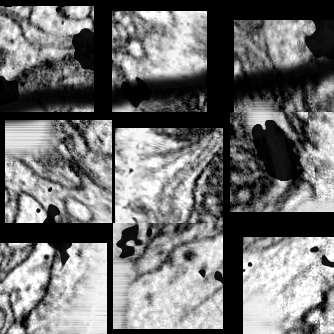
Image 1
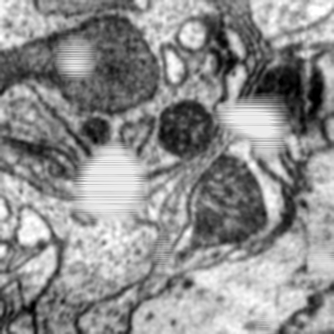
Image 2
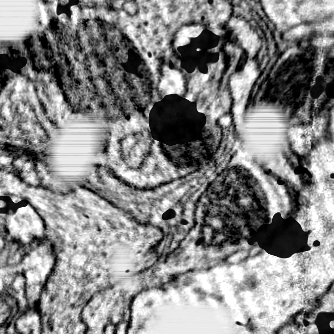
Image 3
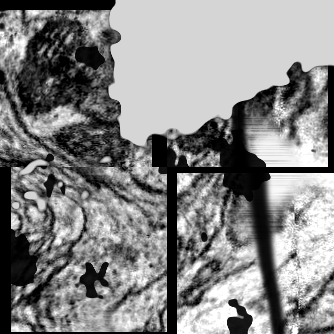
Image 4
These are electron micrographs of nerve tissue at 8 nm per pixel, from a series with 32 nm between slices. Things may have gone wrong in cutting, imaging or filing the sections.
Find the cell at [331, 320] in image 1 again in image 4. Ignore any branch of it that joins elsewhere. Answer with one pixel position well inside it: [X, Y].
[330, 311]

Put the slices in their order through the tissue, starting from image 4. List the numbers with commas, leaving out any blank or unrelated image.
4, 3, 2, 1

